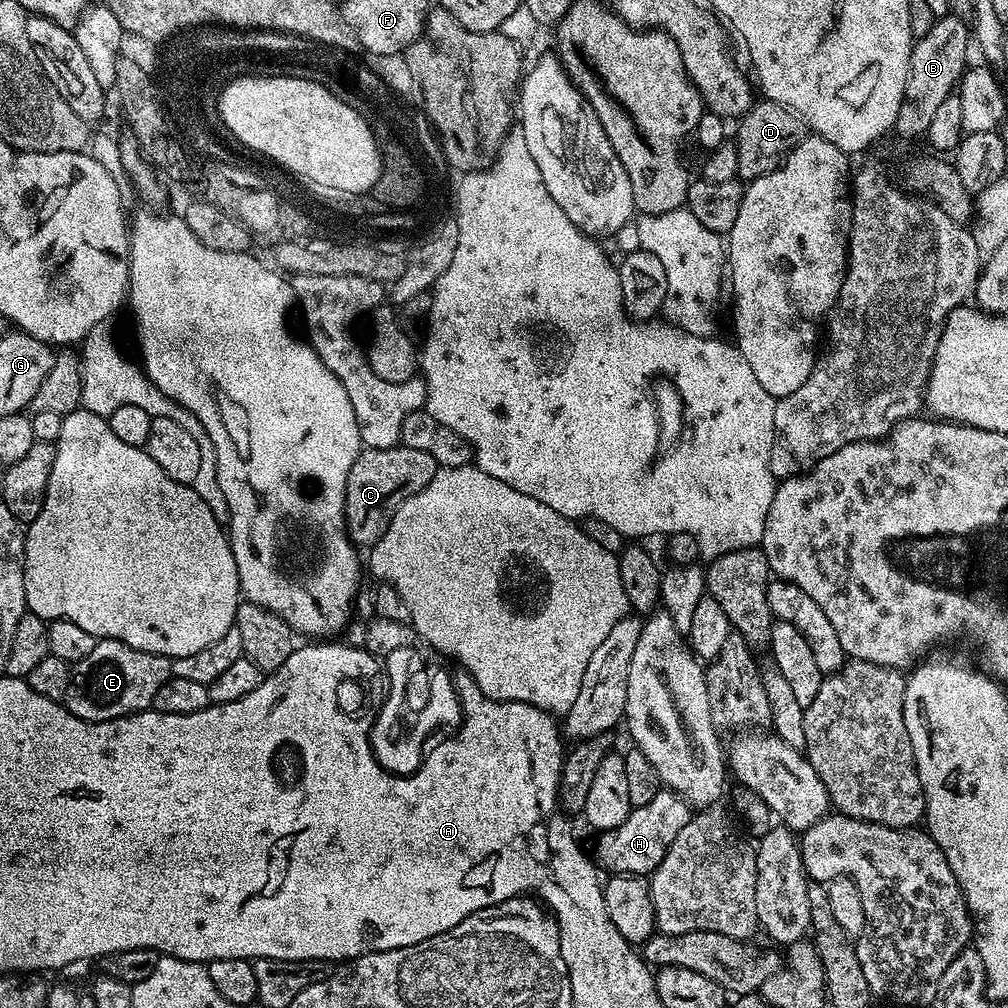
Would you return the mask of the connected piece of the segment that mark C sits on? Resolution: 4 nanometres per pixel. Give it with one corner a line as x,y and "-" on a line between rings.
403,446
378,450
364,448
350,466
350,474
344,482
344,522
353,544
374,546
386,534
386,526
394,518
398,506
406,498
418,494
434,478
437,464
423,450
410,450

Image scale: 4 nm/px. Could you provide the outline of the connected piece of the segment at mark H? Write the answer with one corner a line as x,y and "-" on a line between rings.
661,790
654,794
646,806
633,808
631,814
618,826
609,832
599,833
595,838
596,852
594,860
605,873
618,876
643,876
651,874
674,842
678,832
686,826
693,815
693,809
683,796
671,790

